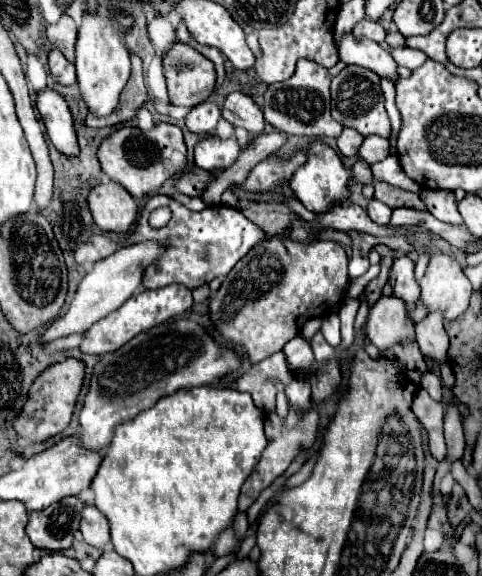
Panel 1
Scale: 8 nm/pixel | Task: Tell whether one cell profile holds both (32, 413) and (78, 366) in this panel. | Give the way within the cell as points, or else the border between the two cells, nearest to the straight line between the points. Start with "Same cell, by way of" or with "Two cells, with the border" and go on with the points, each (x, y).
Same cell, by way of (30, 409), (65, 386)

